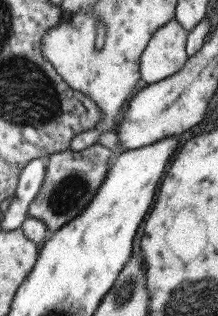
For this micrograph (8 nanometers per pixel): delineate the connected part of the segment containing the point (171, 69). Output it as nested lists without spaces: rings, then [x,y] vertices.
[[[176,19],[152,35],[139,65],[141,78],[146,83],[162,81],[182,69],[188,60],[187,35]]]

